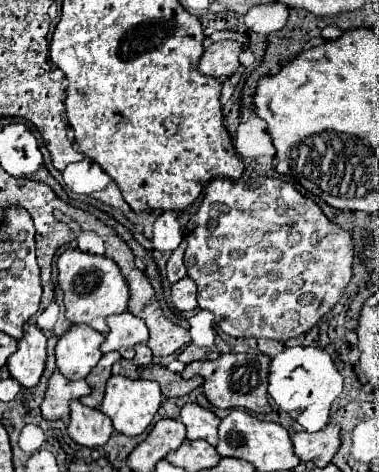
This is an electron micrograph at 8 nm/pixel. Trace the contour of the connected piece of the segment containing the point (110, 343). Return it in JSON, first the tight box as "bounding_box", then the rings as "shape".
{"bounding_box":[100,311,148,359],"shape":[[[124,311],[120,315],[108,317],[110,333],[106,335],[104,343],[100,345],[102,353],[118,351],[124,359],[134,357],[134,345],[148,341],[148,327],[142,319],[132,315],[130,311]]]}

